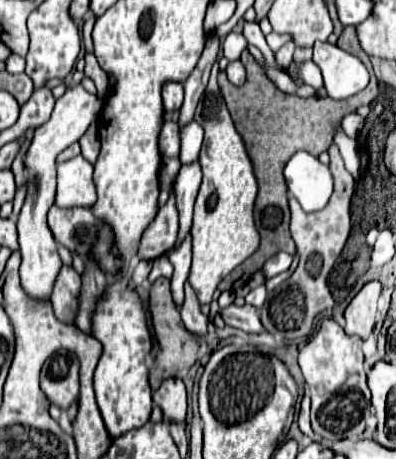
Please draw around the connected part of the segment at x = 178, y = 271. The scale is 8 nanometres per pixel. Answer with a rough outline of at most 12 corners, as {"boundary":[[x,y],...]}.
{"boundary":[[190,235],[166,257],[174,265],[170,279],[176,309],[184,303],[184,283],[192,259]]}

